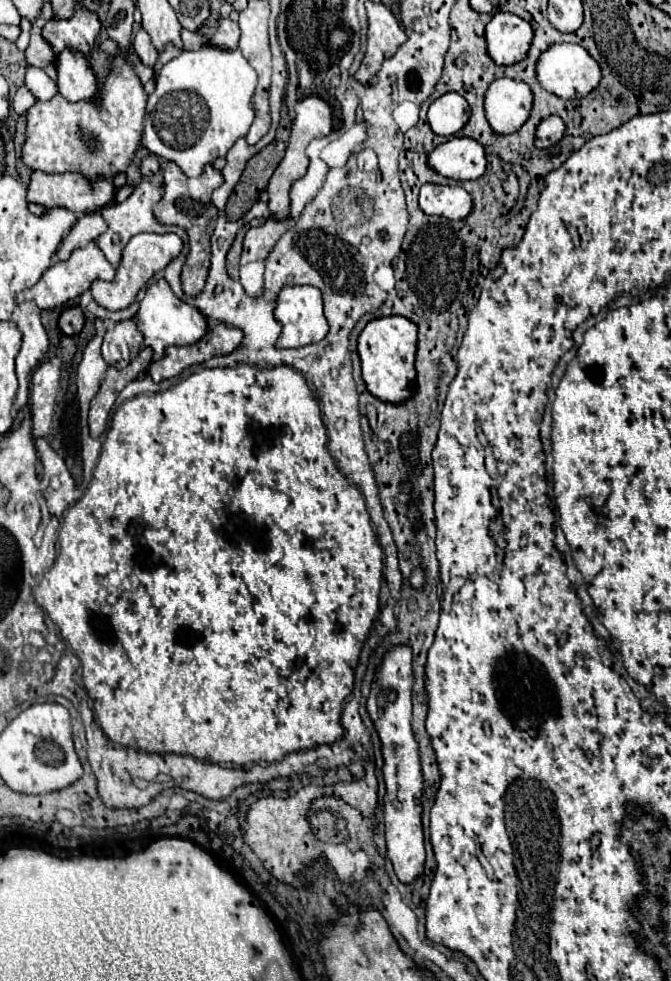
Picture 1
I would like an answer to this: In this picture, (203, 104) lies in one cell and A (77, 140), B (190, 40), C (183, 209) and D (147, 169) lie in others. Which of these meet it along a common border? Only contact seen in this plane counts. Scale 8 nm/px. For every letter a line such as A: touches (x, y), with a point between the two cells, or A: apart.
A: touches (143, 120)
B: touches (198, 49)
C: touches (183, 172)
D: touches (156, 156)

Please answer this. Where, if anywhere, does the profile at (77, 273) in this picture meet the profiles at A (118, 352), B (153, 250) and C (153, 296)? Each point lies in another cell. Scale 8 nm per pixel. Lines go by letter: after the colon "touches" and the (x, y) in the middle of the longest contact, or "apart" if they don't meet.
A: apart
B: touches (104, 280)
C: apart

